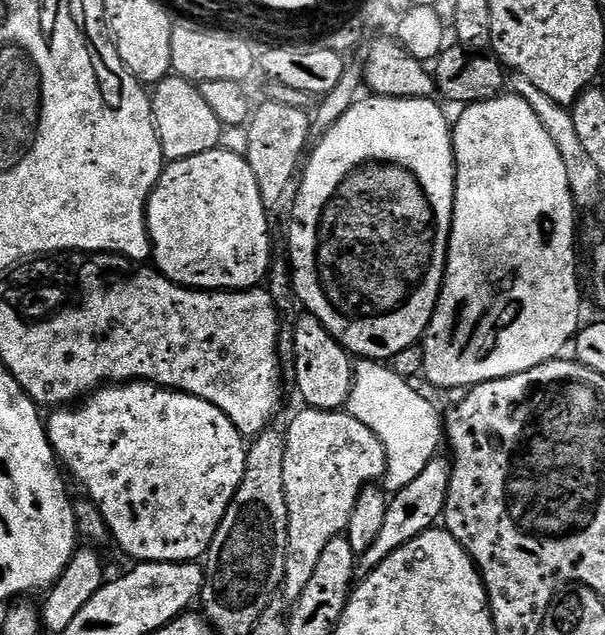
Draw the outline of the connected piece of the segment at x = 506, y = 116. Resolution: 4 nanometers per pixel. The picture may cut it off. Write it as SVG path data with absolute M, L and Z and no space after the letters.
M502 94L490 100L481 100L478 104L466 104L460 109L460 112L461 117L455 120L451 128L453 133L453 163L457 165L457 173L455 174L453 221L451 222L451 230L449 231L449 253L445 259L445 277L443 278L441 293L437 299L437 305L433 311L431 322L427 326L423 337L423 345L425 344L425 376L437 387L437 390L455 386L465 386L470 389L474 384L482 384L483 382L491 382L492 380L502 380L508 376L523 374L543 362L556 360L564 353L561 351L563 351L568 344L570 347L571 341L576 337L583 324L583 319L581 320L581 284L577 281L577 215L579 215L579 212L578 209L574 207L571 187L568 186L566 167L563 166L563 160L560 158L558 147L555 146L555 142L551 142L551 134L547 134L547 130L543 130L543 122L539 122L539 117L535 115L535 110L531 110L531 106L527 106L527 102L523 98L512 94Z

